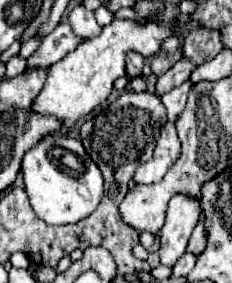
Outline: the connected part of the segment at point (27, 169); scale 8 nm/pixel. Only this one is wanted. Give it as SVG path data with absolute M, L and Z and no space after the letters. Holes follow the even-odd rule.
M47 134L35 148L31 148L21 164L23 176L25 176L25 190L29 194L31 206L35 214L45 220L47 224L53 226L63 226L63 224L75 224L83 218L87 218L91 212L95 212L97 204L101 202L103 196L103 174L99 166L87 156L83 144L79 140L67 138L63 134ZM57 148L73 152L79 156L79 160L85 164L85 172L77 178L67 174L67 166L61 164L59 156L55 154Z

